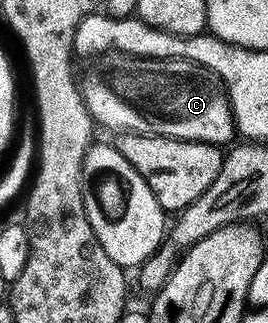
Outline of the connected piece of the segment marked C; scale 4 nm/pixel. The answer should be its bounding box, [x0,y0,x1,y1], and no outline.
[79,52,235,147]

